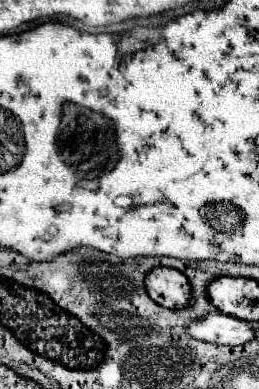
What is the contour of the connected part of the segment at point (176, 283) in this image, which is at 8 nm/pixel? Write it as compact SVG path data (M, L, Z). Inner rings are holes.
M154 267L146 279L146 293L162 307L180 309L190 303L190 287L184 273L168 267Z

